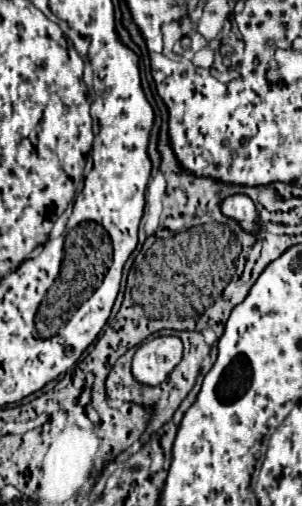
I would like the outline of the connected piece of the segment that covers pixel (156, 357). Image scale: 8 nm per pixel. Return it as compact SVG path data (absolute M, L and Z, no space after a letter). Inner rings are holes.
M172 335L140 345L132 359L132 373L140 383L158 385L182 359L182 341Z

